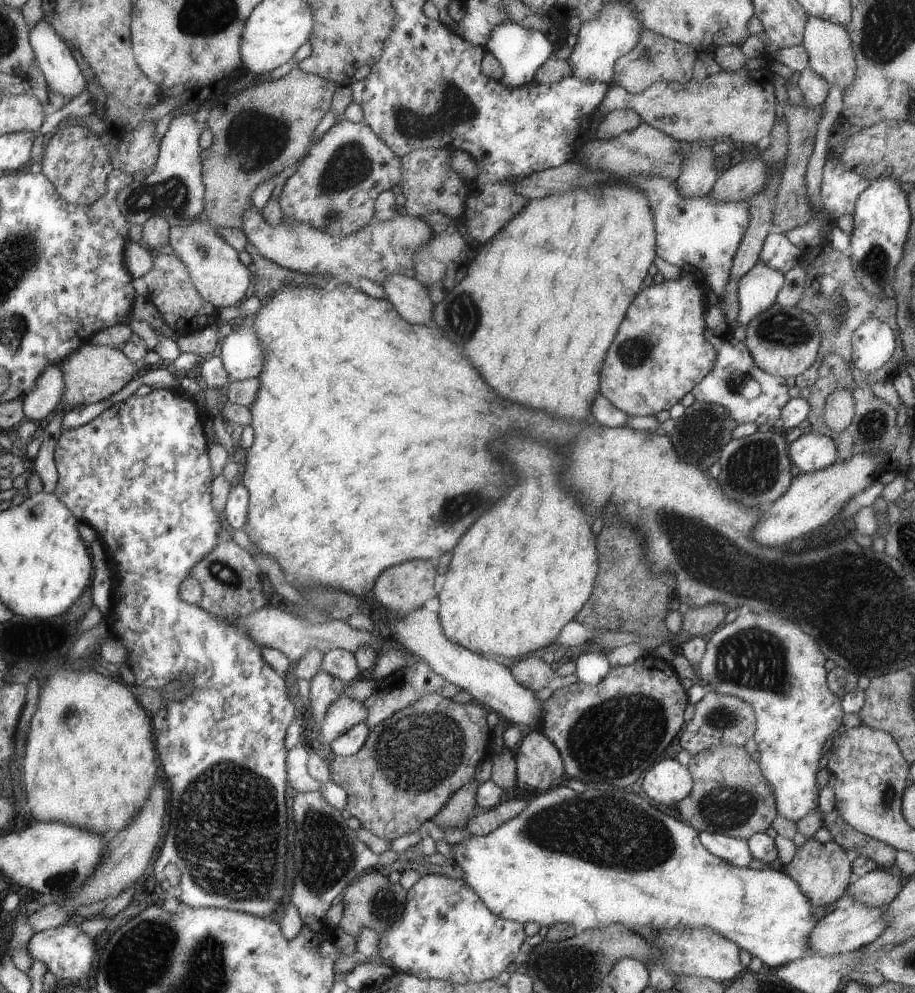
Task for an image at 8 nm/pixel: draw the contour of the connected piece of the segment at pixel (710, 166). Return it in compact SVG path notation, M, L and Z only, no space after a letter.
M699 145L691 148L691 154L685 154L677 178L676 189L687 199L708 195L719 172L714 166L716 155L711 152L712 145Z

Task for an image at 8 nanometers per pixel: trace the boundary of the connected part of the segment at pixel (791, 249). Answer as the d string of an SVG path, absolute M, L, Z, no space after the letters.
M770 231L764 238L757 261L784 273L797 265L800 256L801 250L783 233Z

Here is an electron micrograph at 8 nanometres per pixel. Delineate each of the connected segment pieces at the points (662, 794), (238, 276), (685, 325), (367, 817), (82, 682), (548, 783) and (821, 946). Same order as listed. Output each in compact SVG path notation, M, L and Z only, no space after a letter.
M661 759L645 772L642 791L655 804L677 804L692 790L692 775L675 759Z
M198 219L184 227L170 227L168 244L173 248L173 254L187 267L191 282L205 302L215 309L239 305L249 286L249 272L239 259L239 253L217 233L207 232L201 226L201 221Z
M691 272L683 273L677 279L641 288L633 304L629 304L629 312L625 312L625 320L621 320L621 328L609 346L609 356L605 356L605 368L601 368L599 392L617 410L631 416L653 417L660 410L668 410L675 402L679 402L685 392L690 392L710 374L717 364L717 352L704 336L707 328L703 323L703 311L708 307L704 288L707 286L695 280Z
M426 693L412 705L408 705L395 714L388 716L377 727L370 728L363 746L355 754L345 756L334 755L328 763L329 778L346 792L346 806L343 810L351 816L353 821L359 822L360 827L369 830L371 834L375 834L375 836L383 838L383 840L387 840L390 843L393 839L403 836L403 834L418 830L423 822L427 822L435 816L436 812L451 799L451 796L457 790L473 780L477 763L481 762L481 758L485 756L487 744L491 744L489 740L491 738L491 730L489 730L489 726L485 722L485 714L487 714L485 708L477 706L477 702L467 701L466 703L458 704L437 693Z
M71 665L59 667L52 675L42 679L42 691L38 700L38 707L32 718L32 725L29 729L24 756L24 786L26 789L27 807L29 813L37 821L51 821L63 823L69 826L76 826L91 832L100 834L102 837L112 837L125 830L125 827L132 822L137 812L144 806L150 791L153 788L155 780L155 745L153 736L151 736L151 727L149 726L149 716L145 710L137 704L133 694L125 683L118 679L113 679L110 674L101 671L93 665L88 671L73 670Z
M533 729L515 748L514 759L516 762L516 781L517 786L530 790L533 795L535 790L547 790L566 782L562 758L557 747L541 732Z
M851 903L845 910L834 909L824 917L816 920L815 927L808 934L808 954L826 957L840 955L865 947L869 941L879 936L888 921L884 919L884 909Z

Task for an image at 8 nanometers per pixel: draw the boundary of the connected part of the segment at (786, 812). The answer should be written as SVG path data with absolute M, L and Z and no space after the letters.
M743 612L729 624L721 624L708 635L701 657L701 674L713 678L717 693L733 695L748 702L753 709L756 727L752 738L759 751L760 771L775 789L776 814L797 822L817 806L815 772L819 764L819 750L835 728L841 727L843 711L840 698L827 686L823 663L824 653L811 635L803 634L797 626L773 614Z

